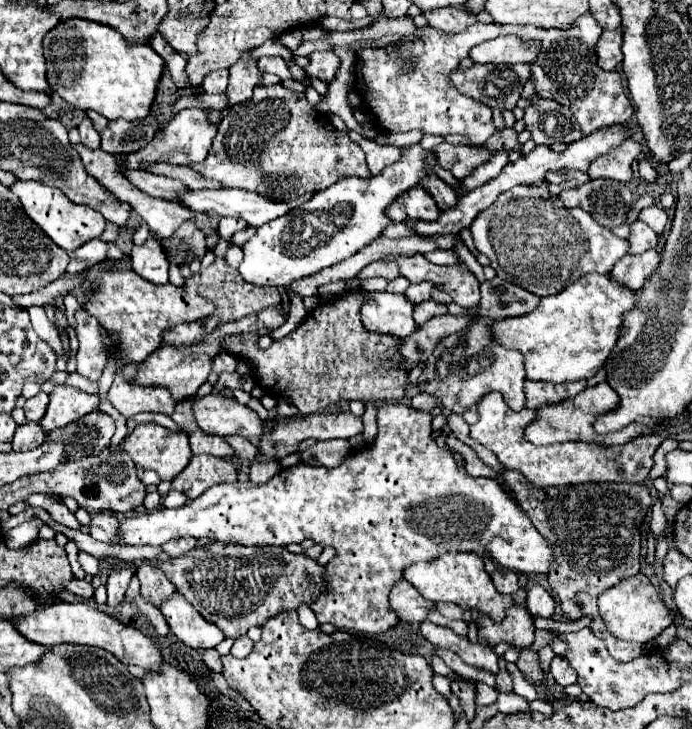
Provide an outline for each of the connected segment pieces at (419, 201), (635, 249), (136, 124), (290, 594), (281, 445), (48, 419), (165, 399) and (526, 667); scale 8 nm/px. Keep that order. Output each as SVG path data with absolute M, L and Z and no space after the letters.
M413 187L397 201L387 207L387 215L391 221L405 221L405 219L421 219L421 221L437 221L441 215L435 199L425 187Z
M637 219L635 223L631 223L631 235L629 235L629 253L637 255L641 251L653 249L659 243L659 235L641 219Z
M109 121L107 129L101 133L101 149L107 153L137 153L155 135L155 129L143 121Z
M209 541L207 545L195 547L193 551L159 565L177 591L231 639L245 635L249 627L265 625L267 619L281 611L297 611L301 603L311 605L317 595L327 591L323 565L307 555L293 555L287 549L273 547L267 551L267 545L245 547Z
M319 413L319 415L307 415L307 417L293 417L285 421L275 421L273 431L261 439L259 453L275 459L283 459L285 455L291 455L297 451L299 443L305 439L349 439L353 435L363 433L363 421L361 417L355 417L353 413Z
M55 385L51 391L51 403L47 407L45 417L41 419L41 427L49 433L57 427L63 427L85 413L99 407L99 397L77 391L69 385Z
M121 377L113 381L107 399L127 419L143 411L161 411L165 415L171 415L175 409L169 391L163 387L141 387L137 383L127 383Z
M521 651L521 657L517 659L517 667L519 671L529 679L529 683L535 683L535 681L541 681L545 675L539 667L539 657L535 651Z

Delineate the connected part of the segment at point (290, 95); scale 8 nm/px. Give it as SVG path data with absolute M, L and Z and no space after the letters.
M281 83L277 85L269 85L269 87L255 87L255 93L249 101L245 103L237 103L233 107L229 107L225 113L223 113L223 119L219 123L219 131L217 131L217 137L215 137L215 143L213 147L209 149L209 155L203 163L193 163L193 169L207 177L207 179L213 179L217 183L221 183L225 189L243 189L243 191L253 191L253 193L259 193L259 195L265 195L267 199L273 199L273 201L293 201L301 195L307 195L307 193L317 193L317 191L323 191L325 187L337 183L339 179L345 179L345 177L361 177L361 179L367 179L371 177L369 169L367 169L367 163L365 163L365 153L363 149L349 139L349 135L345 131L335 131L333 125L329 123L329 119L323 115L323 113L317 113L305 99L303 93L295 93L291 89L285 89Z

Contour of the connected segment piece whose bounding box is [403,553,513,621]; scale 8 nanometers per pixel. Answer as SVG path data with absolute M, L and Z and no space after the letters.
M445 553L431 563L413 563L403 571L403 577L427 599L427 601L451 601L461 605L465 611L477 609L495 621L505 617L505 609L513 603L513 597L495 591L495 585L485 571L483 559L473 553Z

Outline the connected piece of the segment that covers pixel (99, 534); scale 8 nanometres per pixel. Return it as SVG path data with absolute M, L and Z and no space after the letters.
M93 511L91 513L91 523L89 523L89 535L97 541L105 541L105 543L117 543L119 539L115 537L119 527L119 521L115 519L115 515L111 515L109 511Z

